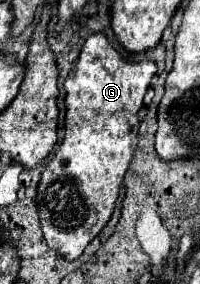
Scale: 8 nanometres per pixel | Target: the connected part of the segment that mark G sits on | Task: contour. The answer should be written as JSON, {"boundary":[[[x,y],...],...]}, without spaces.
{"boundary":[[[95,33],[85,41],[77,63],[73,65],[69,77],[65,79],[65,89],[67,89],[65,137],[41,175],[35,201],[47,245],[57,253],[63,253],[63,257],[69,261],[77,259],[83,253],[83,249],[91,243],[91,239],[95,239],[111,219],[123,177],[137,149],[137,133],[139,133],[137,113],[143,107],[145,91],[155,73],[157,65],[153,61],[129,63],[121,59],[121,55],[109,45],[103,33]]]}

